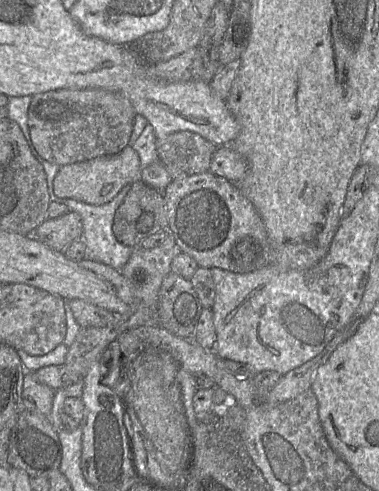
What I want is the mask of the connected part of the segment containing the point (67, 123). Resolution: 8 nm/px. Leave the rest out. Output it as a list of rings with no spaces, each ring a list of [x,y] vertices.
[[[60,89],[36,94],[28,112],[31,141],[49,163],[65,166],[110,156],[129,143],[136,111],[128,98],[103,89]]]

